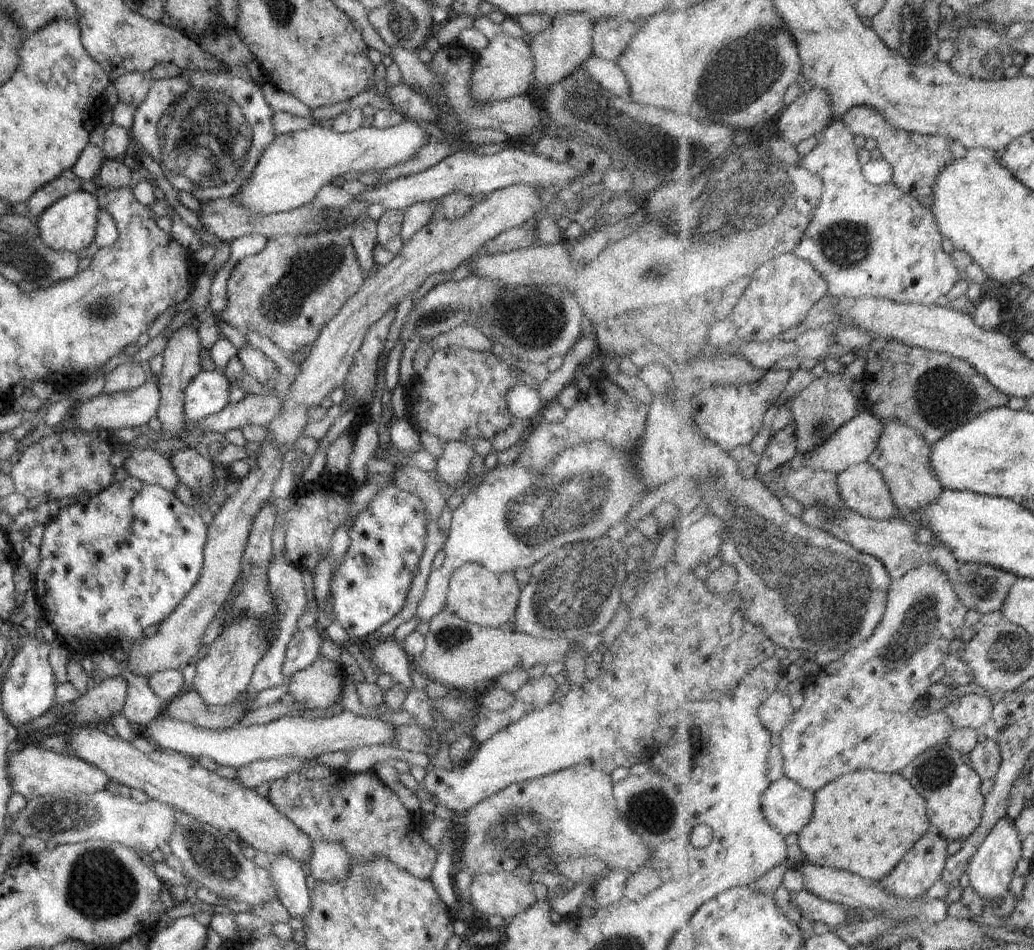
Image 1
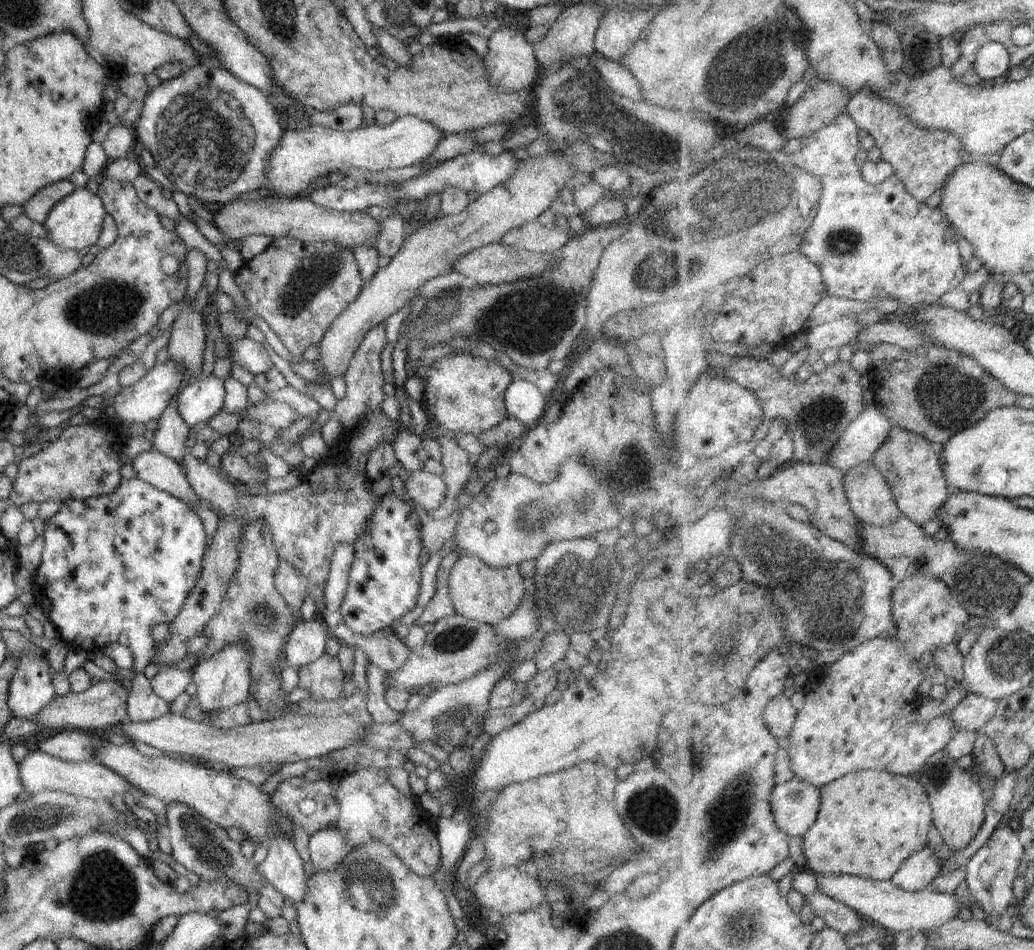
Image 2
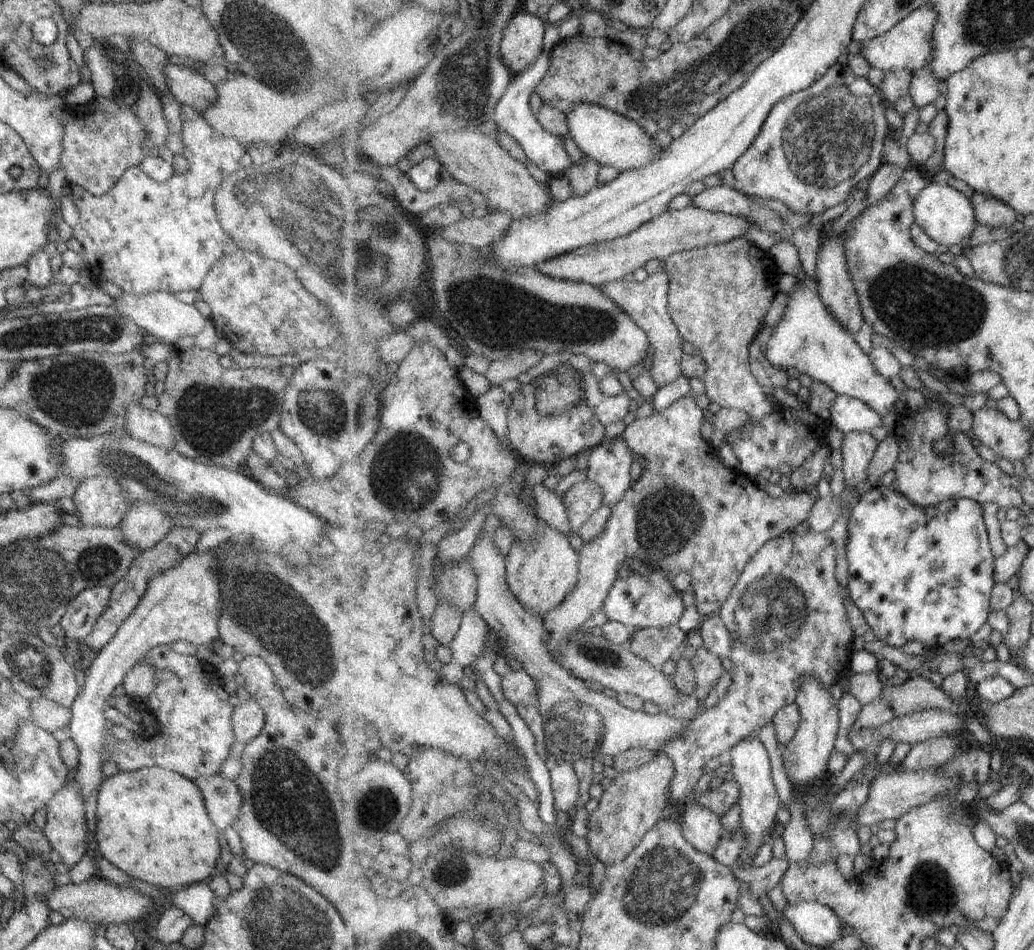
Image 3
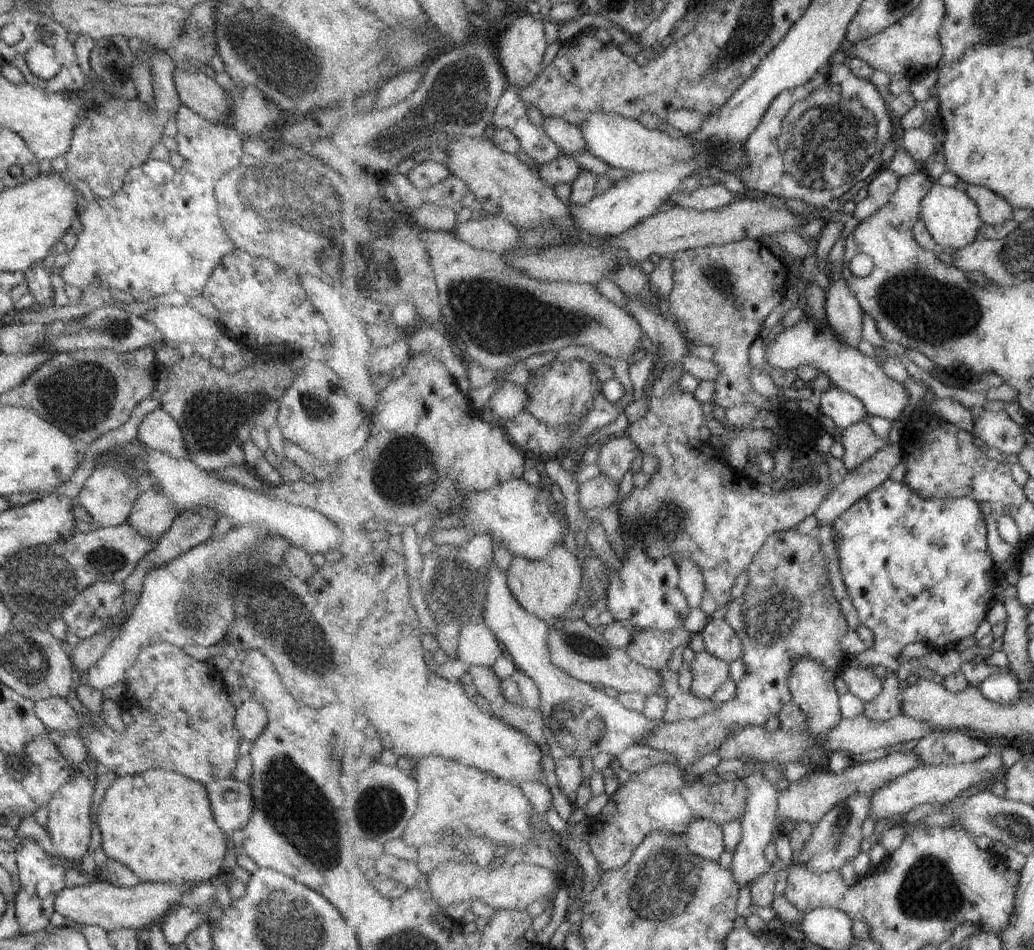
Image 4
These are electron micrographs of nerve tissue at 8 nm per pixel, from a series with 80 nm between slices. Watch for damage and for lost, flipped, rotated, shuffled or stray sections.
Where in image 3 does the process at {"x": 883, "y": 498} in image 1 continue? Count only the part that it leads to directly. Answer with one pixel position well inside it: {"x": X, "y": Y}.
{"x": 142, "y": 527}

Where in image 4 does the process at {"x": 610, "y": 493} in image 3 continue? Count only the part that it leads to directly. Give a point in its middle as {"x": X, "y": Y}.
{"x": 615, "y": 458}

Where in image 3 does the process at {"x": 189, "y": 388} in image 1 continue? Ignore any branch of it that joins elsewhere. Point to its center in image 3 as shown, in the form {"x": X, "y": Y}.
{"x": 849, "y": 414}

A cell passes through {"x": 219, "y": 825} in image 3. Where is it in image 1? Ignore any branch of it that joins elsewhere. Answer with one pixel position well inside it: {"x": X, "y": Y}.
{"x": 789, "y": 806}

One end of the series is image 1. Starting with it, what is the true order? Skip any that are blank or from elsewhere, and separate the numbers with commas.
1, 2, 4, 3

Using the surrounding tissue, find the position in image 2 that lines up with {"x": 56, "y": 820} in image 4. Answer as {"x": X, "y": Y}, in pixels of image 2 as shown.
{"x": 977, "y": 820}

